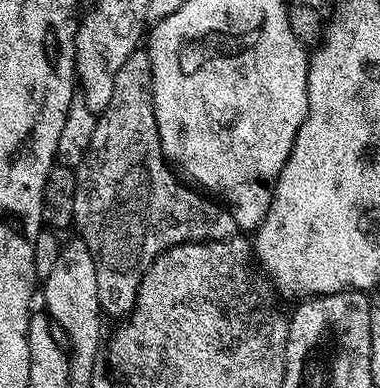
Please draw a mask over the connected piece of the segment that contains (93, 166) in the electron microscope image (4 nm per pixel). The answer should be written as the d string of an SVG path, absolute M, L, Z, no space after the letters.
M146 49L134 50L129 60L117 68L113 96L96 117L93 140L89 140L89 148L75 170L73 216L74 229L79 229L76 230L78 237L89 248L97 268L100 311L107 316L112 314L115 320L130 315L143 273L150 268L158 254L165 253L170 246L180 246L182 242L220 242L236 237L237 227L226 206L180 181L163 157L153 112L151 61Z

